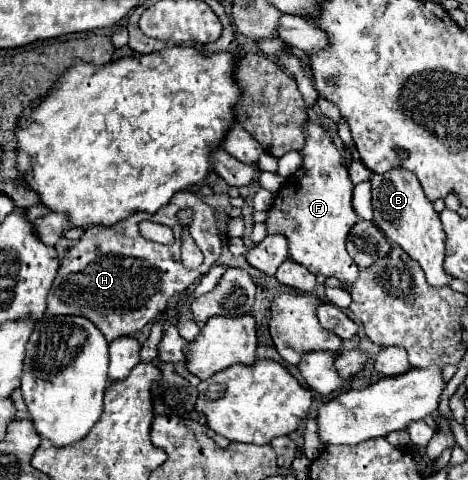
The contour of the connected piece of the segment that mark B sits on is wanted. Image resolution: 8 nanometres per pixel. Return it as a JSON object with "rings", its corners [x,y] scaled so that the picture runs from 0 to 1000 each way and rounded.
{"rings":[[[842,348],[825,360],[795,360],[795,435],[799,456],[829,494],[833,506],[855,510],[885,544],[897,548],[910,581],[927,598],[949,598],[966,577],[953,577],[944,560],[944,535],[949,535],[949,477],[940,465],[936,444],[927,440],[923,423],[910,419],[910,406],[902,402],[902,390],[893,385],[893,373],[885,360]]]}

